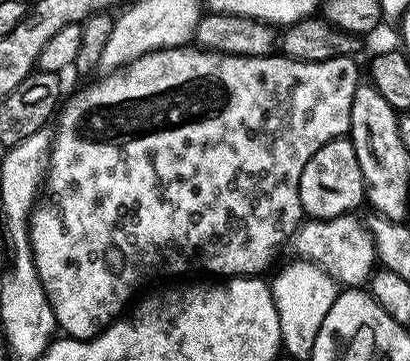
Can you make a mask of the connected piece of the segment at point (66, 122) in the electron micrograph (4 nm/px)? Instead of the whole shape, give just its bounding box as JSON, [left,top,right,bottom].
[28,45,360,340]

